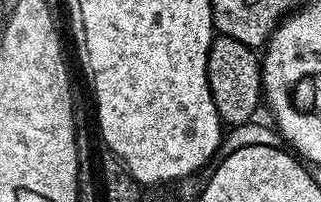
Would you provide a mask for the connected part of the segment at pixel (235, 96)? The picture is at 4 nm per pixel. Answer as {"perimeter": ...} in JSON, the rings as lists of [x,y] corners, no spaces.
{"perimeter":[[[222,35],[212,37],[207,56],[207,82],[217,115],[224,126],[243,125],[258,111],[259,105],[261,109],[264,100],[263,66],[260,54],[252,46]]]}

